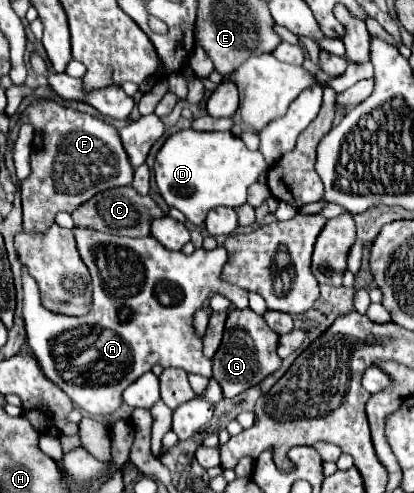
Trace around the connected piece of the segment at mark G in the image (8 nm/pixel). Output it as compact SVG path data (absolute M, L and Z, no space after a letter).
M250 308L228 312L222 344L212 356L212 378L220 384L224 398L234 398L242 394L246 388L260 384L266 376L274 374L280 368L282 358L276 354L278 340L280 336L270 330L264 318L254 314Z

